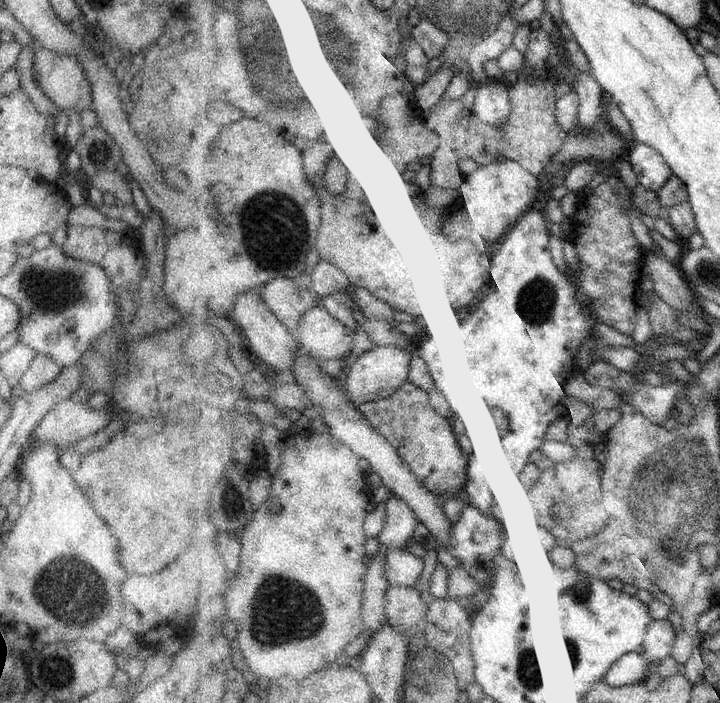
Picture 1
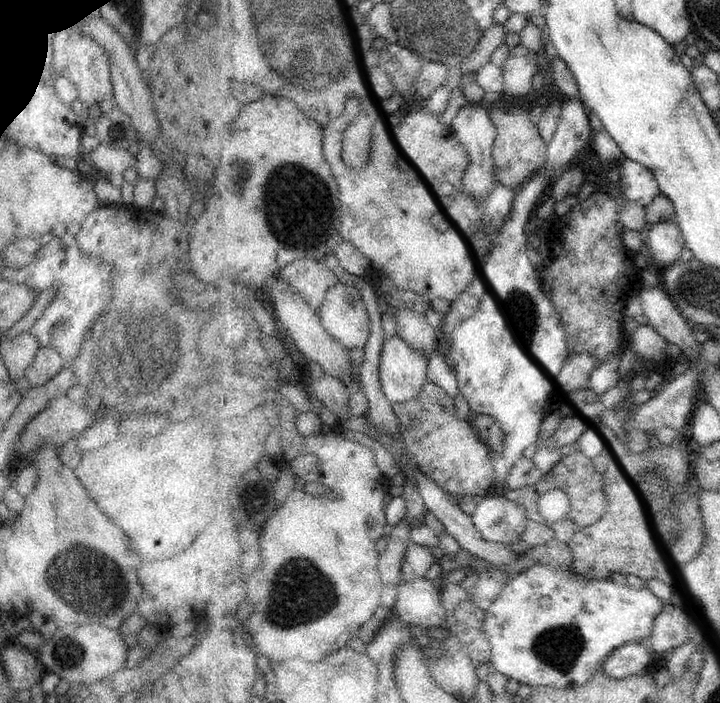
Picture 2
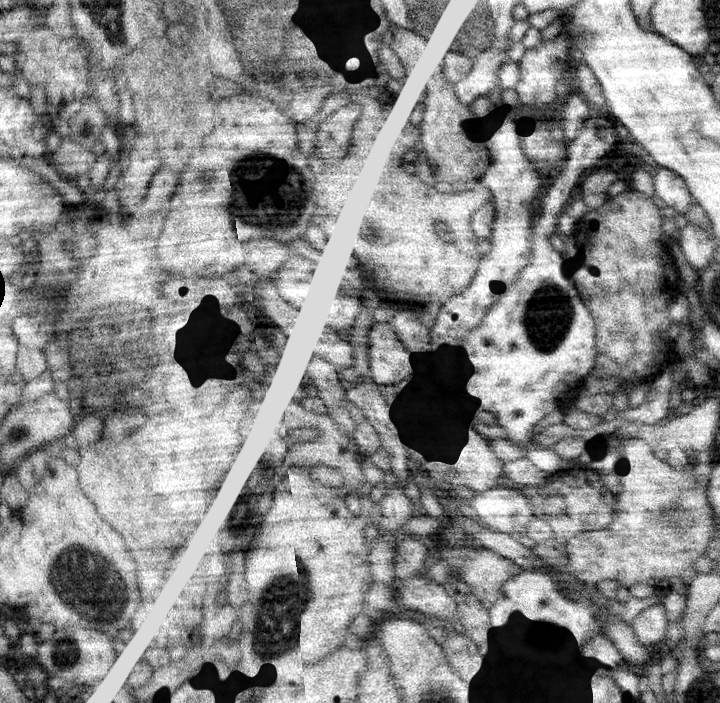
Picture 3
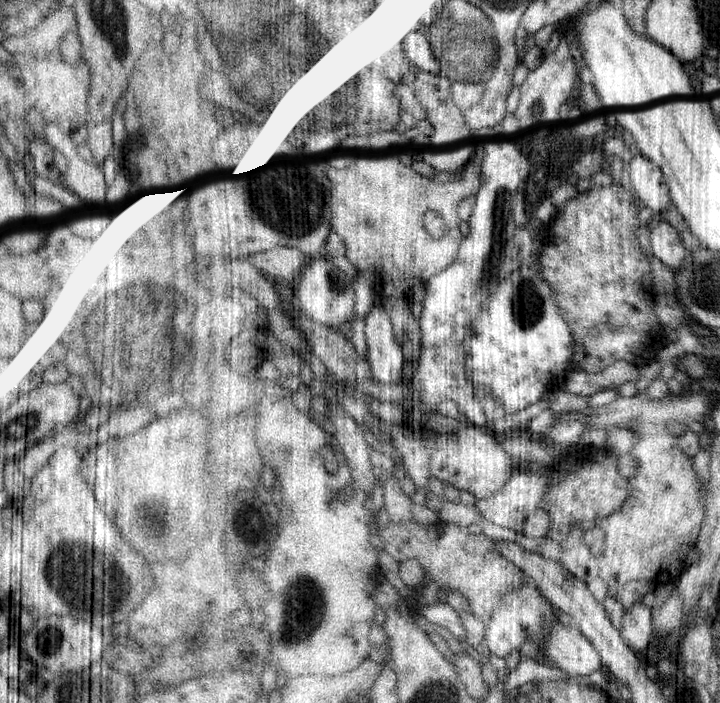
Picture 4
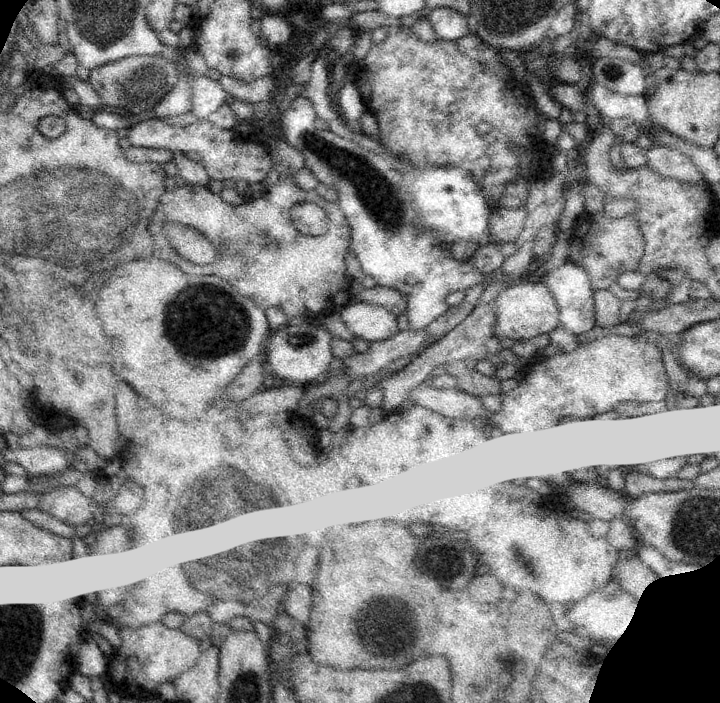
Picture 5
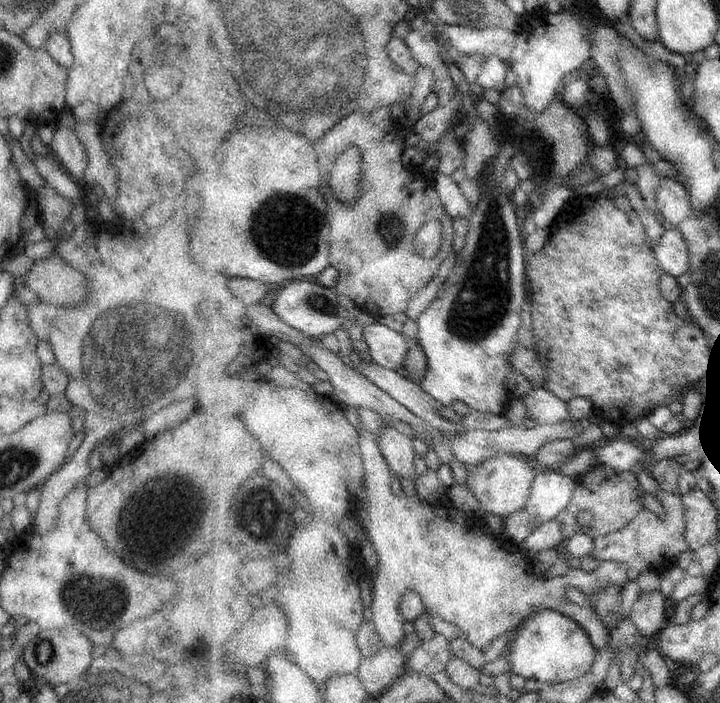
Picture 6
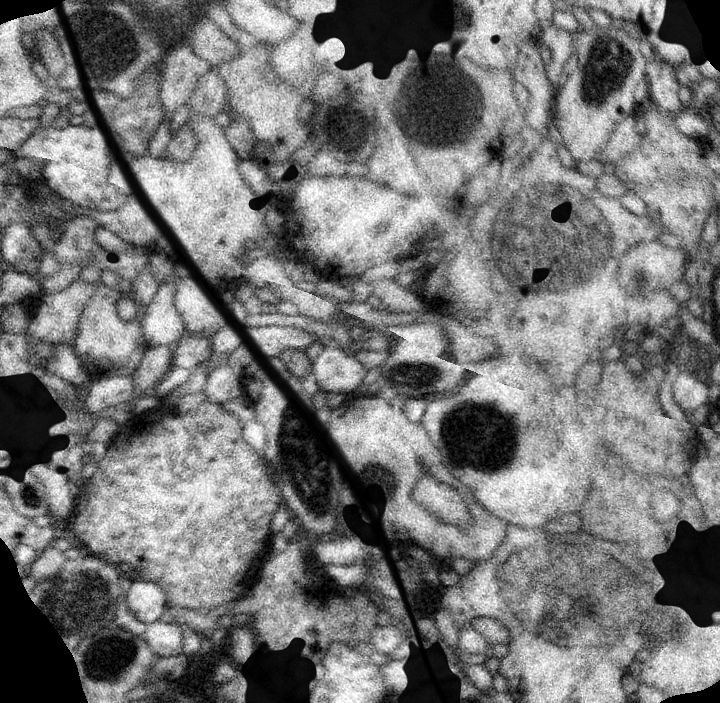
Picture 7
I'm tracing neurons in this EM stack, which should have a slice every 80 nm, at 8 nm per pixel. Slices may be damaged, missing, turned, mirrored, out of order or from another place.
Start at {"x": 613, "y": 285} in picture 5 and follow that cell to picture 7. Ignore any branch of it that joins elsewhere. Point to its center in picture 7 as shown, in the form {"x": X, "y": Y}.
{"x": 104, "y": 344}

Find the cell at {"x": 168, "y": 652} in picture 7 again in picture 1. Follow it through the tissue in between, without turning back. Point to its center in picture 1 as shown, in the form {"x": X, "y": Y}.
{"x": 652, "y": 172}

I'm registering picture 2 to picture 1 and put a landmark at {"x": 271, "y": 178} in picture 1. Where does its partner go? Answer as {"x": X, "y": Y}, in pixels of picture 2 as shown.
{"x": 293, "y": 153}

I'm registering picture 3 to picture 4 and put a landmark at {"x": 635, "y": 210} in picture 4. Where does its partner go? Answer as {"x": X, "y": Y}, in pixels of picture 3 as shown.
{"x": 665, "y": 213}

